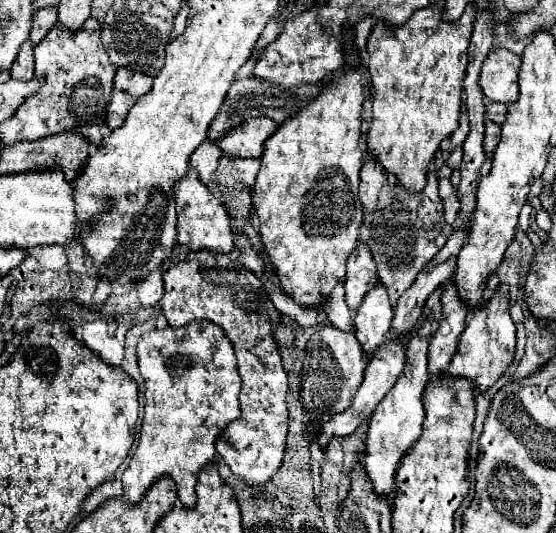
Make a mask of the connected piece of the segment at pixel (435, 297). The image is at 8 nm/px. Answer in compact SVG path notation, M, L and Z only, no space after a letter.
M441 286L427 298L427 304L425 304L429 310L425 310L425 314L423 314L423 318L427 318L427 316L433 316L435 320L439 320L441 318Z

